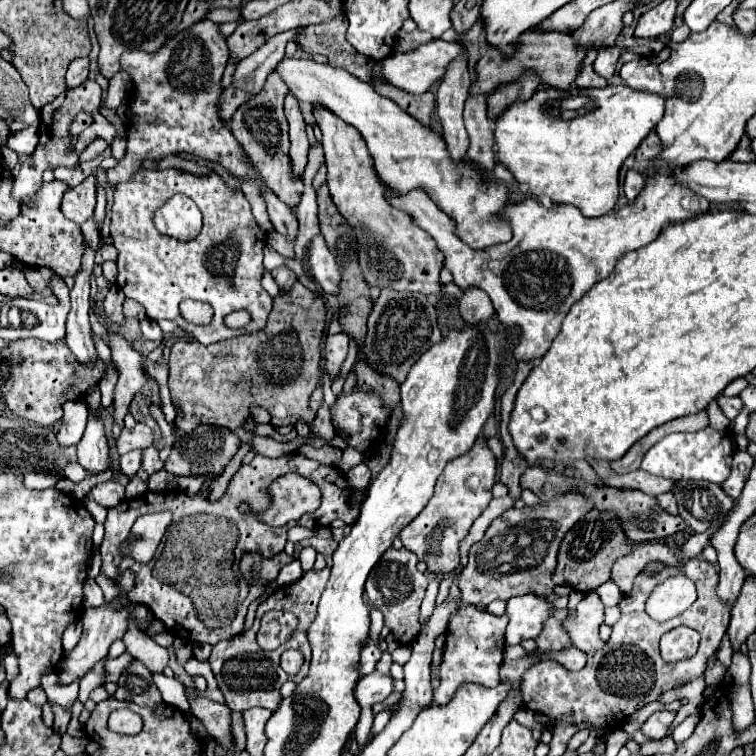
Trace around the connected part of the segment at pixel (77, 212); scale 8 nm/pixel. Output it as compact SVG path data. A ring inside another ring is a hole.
M90 175L78 187L72 187L68 189L68 193L64 193L62 213L66 219L82 225L92 217L94 205L96 205L96 179Z

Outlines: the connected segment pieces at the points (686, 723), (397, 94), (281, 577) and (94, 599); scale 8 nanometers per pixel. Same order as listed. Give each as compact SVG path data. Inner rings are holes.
M699 713L689 715L684 721L682 721L672 733L672 739L676 743L680 743L686 740L690 735L692 735L698 721Z
M376 83L374 89L382 97L388 97L394 103L398 103L406 113L416 117L420 123L430 125L430 115L434 111L434 95L430 91L422 93L422 95L410 95L410 93L404 93L402 89L396 89L396 87L384 85L384 83Z
M294 559L292 563L288 563L288 565L284 565L284 567L280 569L280 573L278 573L278 577L274 579L274 583L276 583L276 585L288 585L288 583L292 583L292 581L298 581L298 577L300 577L302 573L304 573L304 571L302 571L302 567L300 567L300 561Z
M87 577L83 584L83 607L99 607L105 603L104 595L95 579Z

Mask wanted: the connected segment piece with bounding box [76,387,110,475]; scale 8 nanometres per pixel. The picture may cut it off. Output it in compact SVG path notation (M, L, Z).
M98 387L88 391L86 403L88 403L88 407L92 407L92 417L86 425L84 437L76 445L76 451L78 451L78 463L90 475L96 475L110 467L108 441L104 437L104 425L100 421L100 389Z

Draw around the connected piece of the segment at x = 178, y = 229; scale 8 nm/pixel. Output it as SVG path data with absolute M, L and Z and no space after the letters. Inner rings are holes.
M176 195L168 199L160 211L156 211L154 225L164 235L172 235L176 239L192 239L202 229L202 214L196 203L186 195Z

